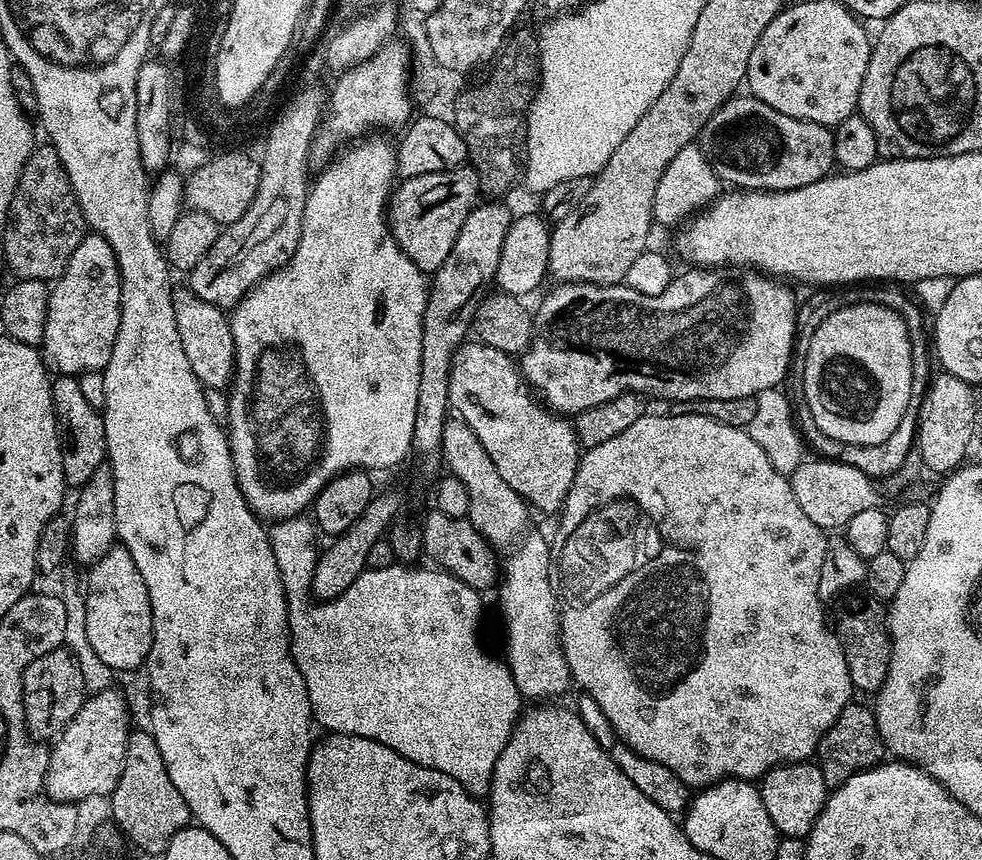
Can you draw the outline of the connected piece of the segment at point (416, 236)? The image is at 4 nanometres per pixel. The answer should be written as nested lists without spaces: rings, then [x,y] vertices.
[[[471,166],[401,179],[390,197],[386,219],[402,254],[406,254],[406,258],[410,258],[421,272],[436,273],[442,262],[446,262],[446,254],[454,250],[458,230],[462,230],[462,222],[466,222],[480,195],[478,174]]]

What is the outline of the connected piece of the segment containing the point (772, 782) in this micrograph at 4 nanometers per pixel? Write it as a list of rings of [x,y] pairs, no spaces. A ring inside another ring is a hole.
[[[815,762],[775,764],[766,775],[760,777],[758,787],[762,806],[766,806],[766,814],[770,814],[770,822],[774,822],[784,838],[807,837],[814,822],[818,822],[818,814],[822,814],[830,791],[826,778],[822,778],[819,764]]]

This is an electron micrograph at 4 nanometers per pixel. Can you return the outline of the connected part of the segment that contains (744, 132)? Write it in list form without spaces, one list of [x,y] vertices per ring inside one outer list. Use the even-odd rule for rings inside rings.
[[[737,94],[702,126],[698,146],[714,174],[736,190],[785,192],[810,186],[833,171],[833,129],[827,124],[806,122],[778,114],[766,102],[751,94]]]

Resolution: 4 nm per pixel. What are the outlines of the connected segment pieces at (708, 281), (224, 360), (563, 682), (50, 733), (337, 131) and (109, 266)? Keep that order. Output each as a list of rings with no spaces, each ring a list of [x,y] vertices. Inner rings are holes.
[[[692,266],[677,275],[662,290],[662,294],[638,294],[638,290],[630,290],[627,284],[565,284],[559,283],[553,292],[544,296],[544,301],[534,308],[534,324],[538,331],[533,335],[528,348],[519,357],[518,367],[529,385],[534,386],[537,393],[548,392],[547,407],[557,414],[575,414],[582,410],[590,410],[590,406],[598,406],[610,402],[610,398],[618,398],[627,392],[638,392],[645,398],[661,400],[709,400],[710,398],[746,398],[756,396],[762,390],[775,388],[785,383],[788,374],[788,363],[792,360],[792,342],[796,339],[796,314],[798,299],[791,292],[789,285],[777,282],[767,275],[755,270],[741,270],[736,266],[718,268],[701,268]]]
[[[188,288],[173,291],[172,305],[182,348],[195,376],[207,389],[225,389],[231,381],[232,369],[235,367],[232,328],[225,311],[204,299],[198,299]]]
[[[449,418],[442,430],[442,450],[440,451],[442,464],[445,469],[462,486],[466,486],[466,494],[470,497],[467,520],[482,534],[482,538],[496,551],[502,561],[502,575],[498,580],[500,588],[500,624],[504,627],[503,659],[512,672],[514,682],[518,686],[521,697],[528,702],[548,702],[553,698],[560,698],[564,691],[570,688],[570,673],[564,647],[560,641],[560,613],[556,608],[558,592],[552,589],[552,576],[548,571],[552,568],[552,552],[548,549],[548,540],[532,525],[528,517],[529,505],[510,485],[498,474],[498,466],[490,462],[490,454],[482,442],[478,442],[478,434],[470,430],[466,421],[459,418]]]
[[[61,646],[55,648],[50,654],[42,654],[24,671],[24,721],[28,723],[28,732],[40,742],[48,742],[60,735],[66,725],[78,714],[78,710],[84,705],[86,691],[82,671],[76,661],[75,655],[68,648]]]
[[[396,43],[385,44],[370,59],[335,77],[336,85],[332,92],[330,88],[326,100],[326,122],[316,129],[316,137],[312,139],[310,160],[313,165],[327,165],[337,155],[336,147],[355,136],[363,137],[373,130],[384,130],[380,128],[399,129],[409,123],[414,102],[410,95],[410,52],[403,43]]]
[[[85,234],[82,242],[70,254],[66,270],[51,285],[48,294],[48,313],[42,355],[47,367],[61,376],[79,377],[81,372],[98,372],[108,365],[118,338],[120,325],[120,267],[110,242],[99,234]]]

